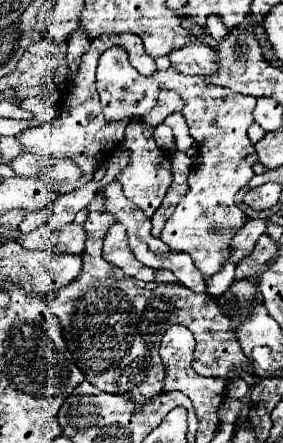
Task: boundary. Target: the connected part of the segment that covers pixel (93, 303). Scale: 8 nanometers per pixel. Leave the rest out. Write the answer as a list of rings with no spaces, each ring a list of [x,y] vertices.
[[[90,202],[87,207],[90,216],[84,223],[86,228],[86,242],[84,249],[84,266],[78,278],[70,282],[68,286],[60,288],[56,298],[52,300],[52,312],[60,318],[64,338],[68,342],[68,350],[72,352],[72,358],[76,366],[84,372],[86,380],[92,382],[102,392],[110,394],[124,394],[132,392],[132,396],[158,396],[162,392],[162,358],[158,354],[160,340],[164,334],[166,324],[184,324],[190,328],[195,341],[195,351],[192,366],[202,376],[218,376],[224,380],[240,380],[240,372],[250,372],[250,360],[242,354],[242,348],[238,346],[238,340],[234,336],[232,324],[222,314],[220,308],[206,308],[206,296],[194,294],[190,288],[176,284],[160,284],[160,282],[140,282],[136,278],[126,276],[122,270],[114,268],[110,262],[102,256],[103,240],[108,228],[116,222],[110,214],[104,214],[102,202]]]

